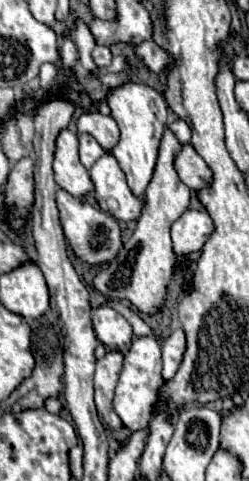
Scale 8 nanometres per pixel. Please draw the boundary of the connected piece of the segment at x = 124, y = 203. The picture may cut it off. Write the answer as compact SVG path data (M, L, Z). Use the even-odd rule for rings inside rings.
M103 154L91 168L89 176L95 184L95 200L101 210L117 220L137 220L141 214L141 202L127 186L125 174L113 154Z

